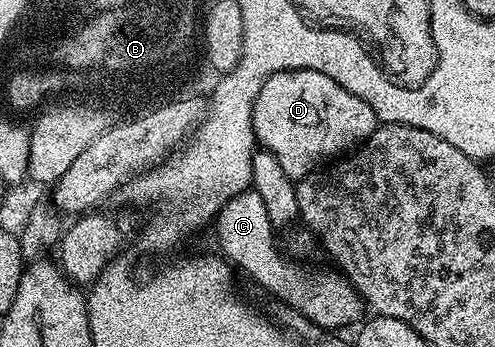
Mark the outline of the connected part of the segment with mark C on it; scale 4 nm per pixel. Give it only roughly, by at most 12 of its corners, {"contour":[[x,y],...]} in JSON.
{"contour":[[264,200],[215,215],[219,253],[326,330],[363,319],[349,279],[280,254]]}

